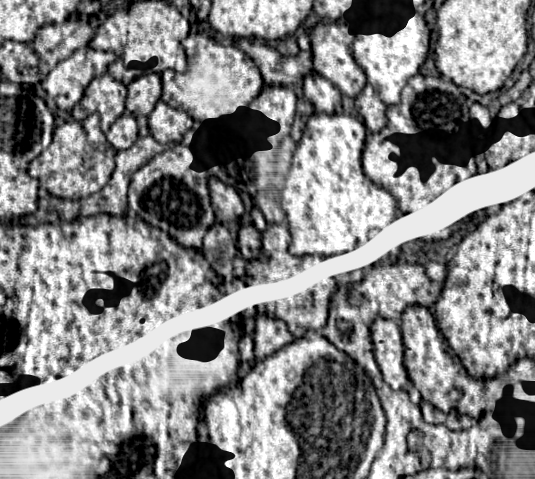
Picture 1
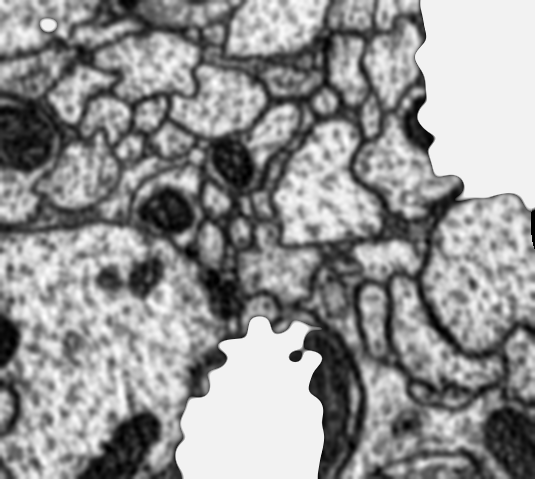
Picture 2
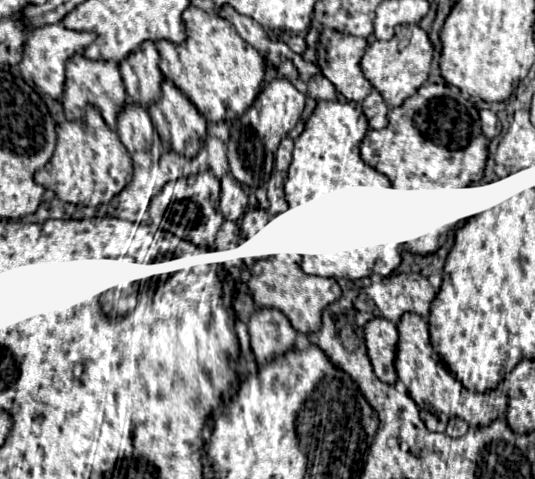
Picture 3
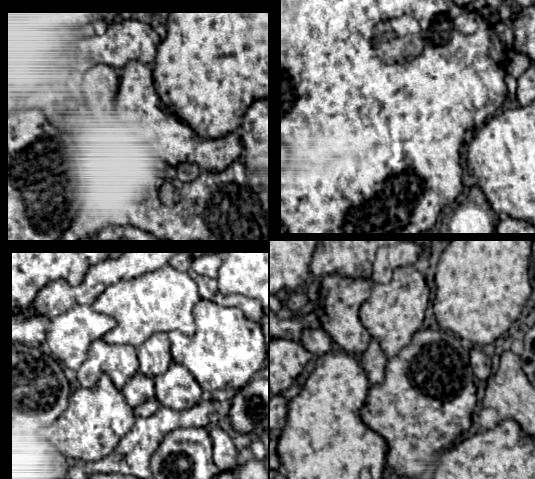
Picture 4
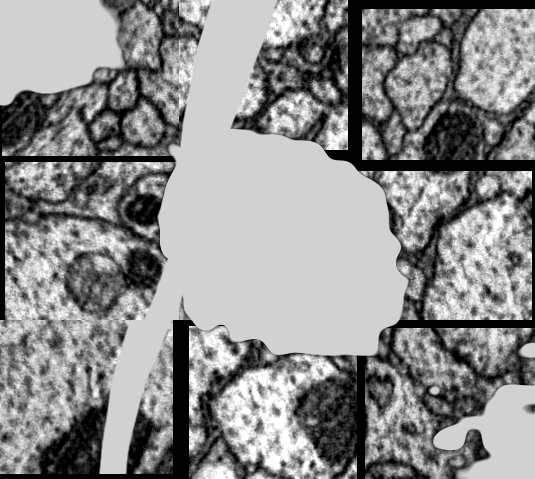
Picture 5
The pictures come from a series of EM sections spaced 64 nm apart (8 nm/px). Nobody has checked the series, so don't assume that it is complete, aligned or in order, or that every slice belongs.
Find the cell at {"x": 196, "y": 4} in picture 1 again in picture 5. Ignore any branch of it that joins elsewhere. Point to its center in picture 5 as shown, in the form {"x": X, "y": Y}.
{"x": 174, "y": 0}

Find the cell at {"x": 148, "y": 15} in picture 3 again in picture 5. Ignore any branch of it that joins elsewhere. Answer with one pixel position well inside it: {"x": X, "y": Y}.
{"x": 136, "y": 38}

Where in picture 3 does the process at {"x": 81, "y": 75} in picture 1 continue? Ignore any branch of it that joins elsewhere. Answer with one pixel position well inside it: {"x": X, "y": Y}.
{"x": 44, "y": 65}

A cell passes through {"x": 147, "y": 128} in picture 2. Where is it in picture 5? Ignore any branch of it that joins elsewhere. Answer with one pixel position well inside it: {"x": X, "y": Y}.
{"x": 123, "y": 95}

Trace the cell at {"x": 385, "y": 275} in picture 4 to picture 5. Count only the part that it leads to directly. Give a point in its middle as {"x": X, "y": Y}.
{"x": 420, "y": 29}

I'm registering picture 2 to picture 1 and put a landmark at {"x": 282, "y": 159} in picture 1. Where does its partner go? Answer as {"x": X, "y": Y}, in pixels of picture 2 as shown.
{"x": 279, "y": 168}

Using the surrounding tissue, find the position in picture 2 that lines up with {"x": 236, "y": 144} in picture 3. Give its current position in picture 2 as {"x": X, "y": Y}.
{"x": 218, "y": 152}

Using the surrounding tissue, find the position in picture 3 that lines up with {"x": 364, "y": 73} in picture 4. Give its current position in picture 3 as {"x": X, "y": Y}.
{"x": 86, "y": 345}

